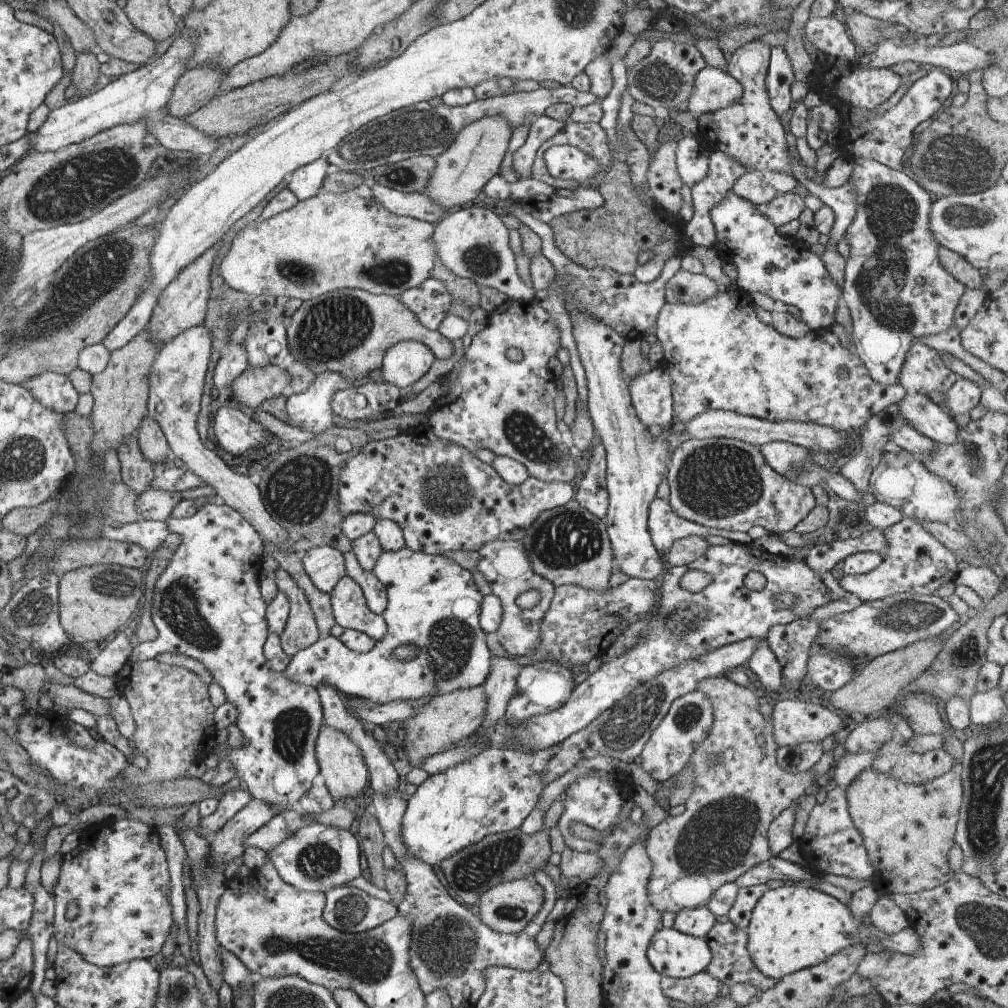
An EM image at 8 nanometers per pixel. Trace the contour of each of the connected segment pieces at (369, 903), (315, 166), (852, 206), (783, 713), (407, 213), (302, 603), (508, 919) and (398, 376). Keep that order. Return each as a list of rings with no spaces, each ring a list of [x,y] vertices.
[[[338,886],[325,892],[325,908],[322,912],[324,921],[342,933],[362,933],[381,926],[389,919],[398,916],[398,908],[391,901],[378,900],[369,896],[364,890],[354,886]]]
[[[323,155],[314,162],[297,169],[290,176],[287,188],[298,196],[298,201],[304,201],[316,196],[323,187],[329,166],[328,158]]]
[[[807,179],[803,185],[834,212],[835,222],[828,237],[830,238],[829,243],[837,246],[856,217],[858,202],[856,202],[856,190],[852,182],[847,181],[839,188],[828,188]]]
[[[780,700],[771,718],[779,748],[821,742],[829,734],[840,732],[846,724],[846,717],[829,706],[802,700]]]
[[[371,182],[371,192],[374,202],[398,216],[411,217],[436,225],[444,214],[444,210],[436,206],[436,202],[432,202],[424,193],[404,193],[377,182]]]
[[[280,568],[276,574],[290,600],[290,616],[282,630],[281,642],[282,650],[292,658],[319,640],[319,629],[303,590],[289,580],[283,569]]]
[[[527,876],[522,880],[512,880],[494,886],[488,892],[484,892],[480,898],[478,914],[485,927],[492,928],[500,934],[518,934],[532,922],[536,914],[540,912],[545,902],[545,893],[542,886],[532,878]]]
[[[418,340],[394,344],[383,360],[382,381],[398,388],[408,388],[430,370],[434,354]]]

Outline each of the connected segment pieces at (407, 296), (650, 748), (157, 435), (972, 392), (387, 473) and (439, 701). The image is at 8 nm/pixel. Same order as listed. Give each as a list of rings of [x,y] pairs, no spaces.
[[[431,277],[420,286],[404,292],[398,300],[416,314],[424,328],[432,331],[438,331],[453,303],[452,294],[446,290],[444,282]]]
[[[701,691],[688,692],[676,698],[668,713],[661,719],[660,724],[652,732],[650,739],[645,743],[640,757],[642,768],[656,782],[667,781],[678,776],[680,770],[689,762],[696,748],[709,736],[714,722],[714,708],[712,702]]]
[[[150,416],[144,418],[136,436],[144,458],[150,460],[155,468],[162,465],[171,456],[164,432],[160,430],[160,426],[154,418]]]
[[[959,377],[948,392],[944,392],[945,399],[939,406],[948,414],[960,416],[970,412],[980,402],[982,388],[972,380]]]
[[[427,425],[405,430],[394,438],[366,441],[359,454],[352,456],[340,472],[338,508],[345,519],[350,514],[365,512],[377,520],[392,520],[401,527],[406,547],[413,552],[443,555],[444,552],[480,551],[491,541],[522,541],[528,526],[543,511],[565,506],[574,498],[570,483],[544,482],[529,477],[521,485],[505,482],[492,466],[472,456],[462,446],[437,438]]]
[[[483,685],[432,697],[422,706],[422,710],[418,710],[412,718],[403,721],[406,737],[402,744],[408,754],[408,762],[411,762],[413,767],[420,768],[420,764],[424,764],[426,758],[446,752],[465,741],[476,733],[480,724],[484,722],[484,714],[486,694]]]

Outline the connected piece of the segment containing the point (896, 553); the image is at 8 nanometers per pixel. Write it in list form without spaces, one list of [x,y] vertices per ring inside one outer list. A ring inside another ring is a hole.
[[[904,517],[901,522],[886,528],[888,547],[883,562],[875,570],[858,576],[844,575],[838,583],[847,592],[856,594],[863,603],[899,594],[934,595],[946,582],[955,582],[963,566],[944,544],[924,530],[918,521]]]

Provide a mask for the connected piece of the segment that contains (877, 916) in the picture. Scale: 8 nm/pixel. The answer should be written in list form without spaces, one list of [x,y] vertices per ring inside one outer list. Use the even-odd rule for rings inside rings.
[[[880,893],[870,914],[872,924],[884,934],[896,934],[910,926],[910,920],[888,895]]]

